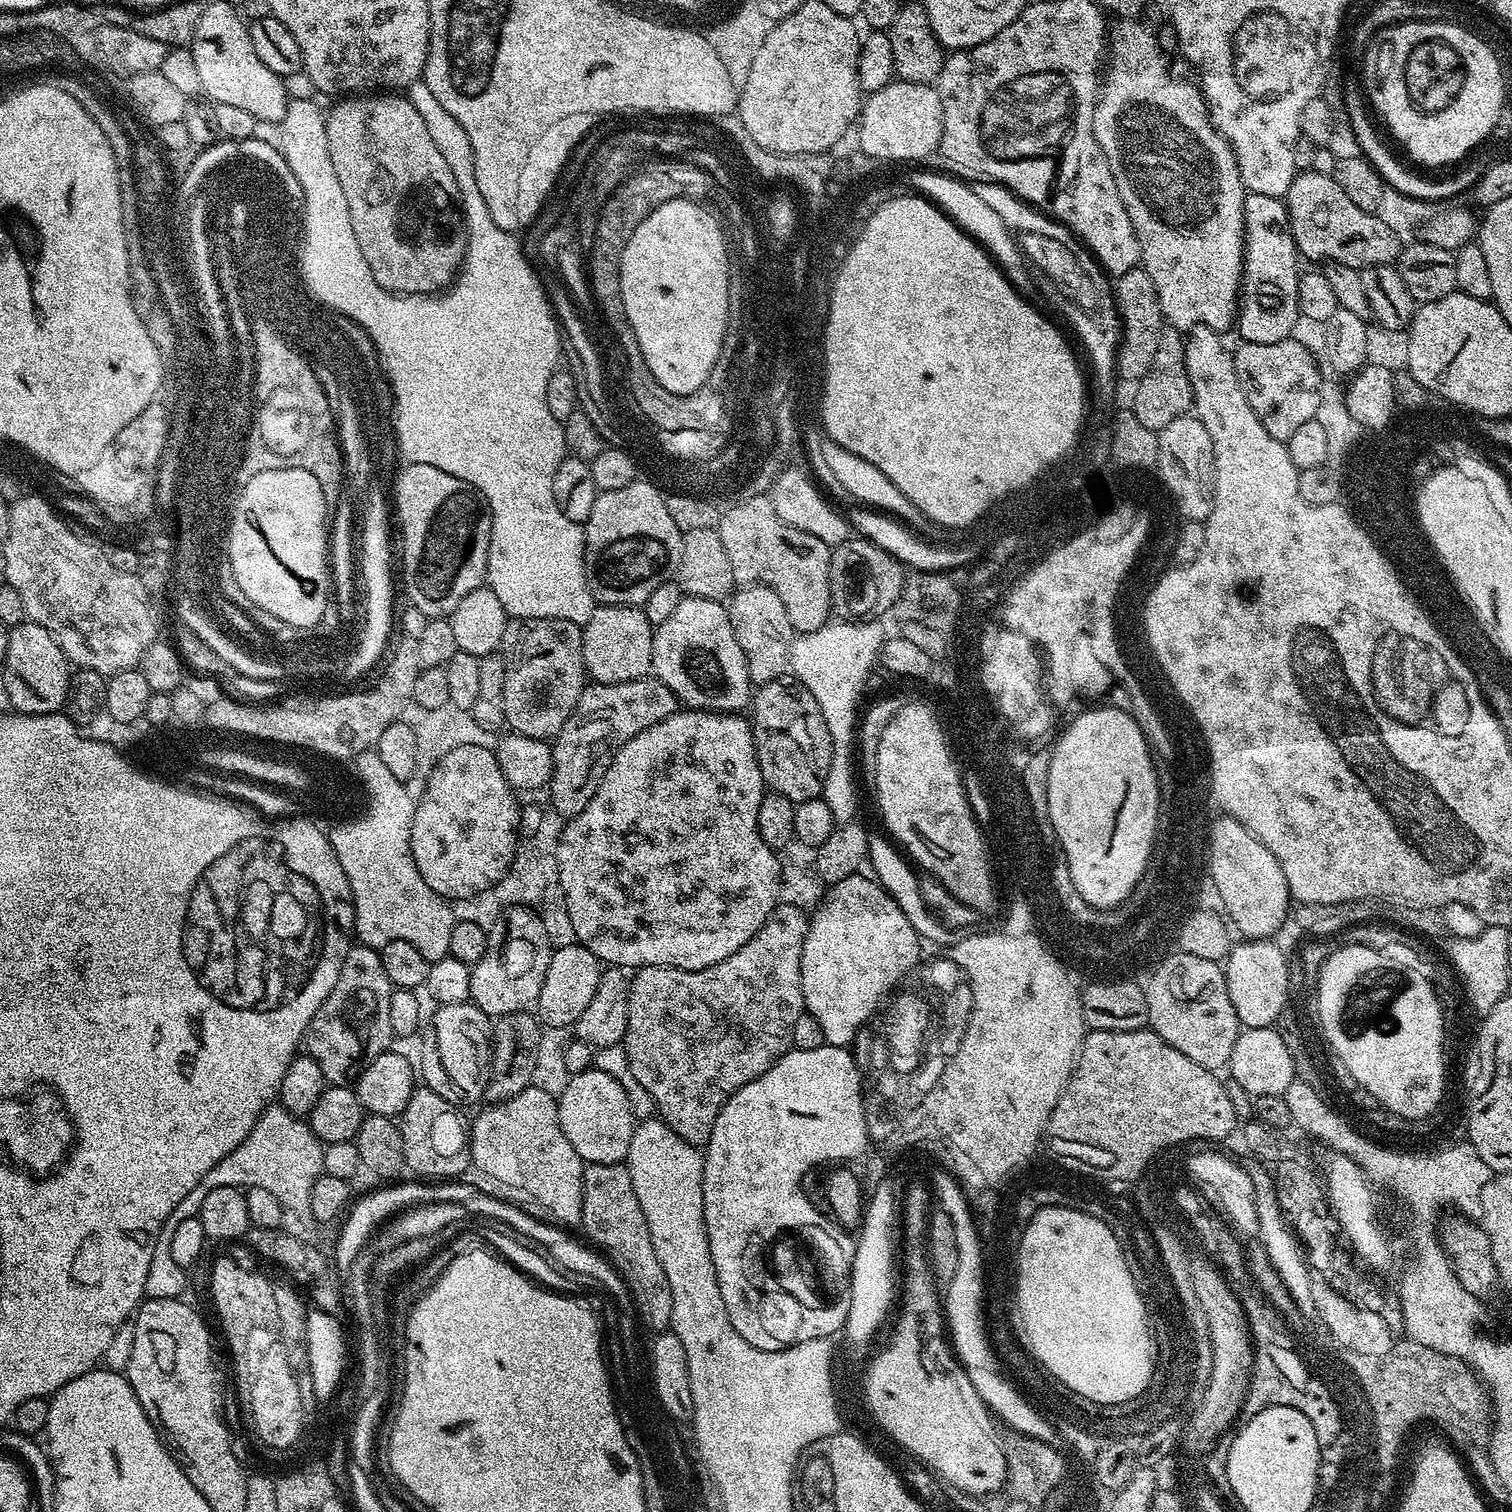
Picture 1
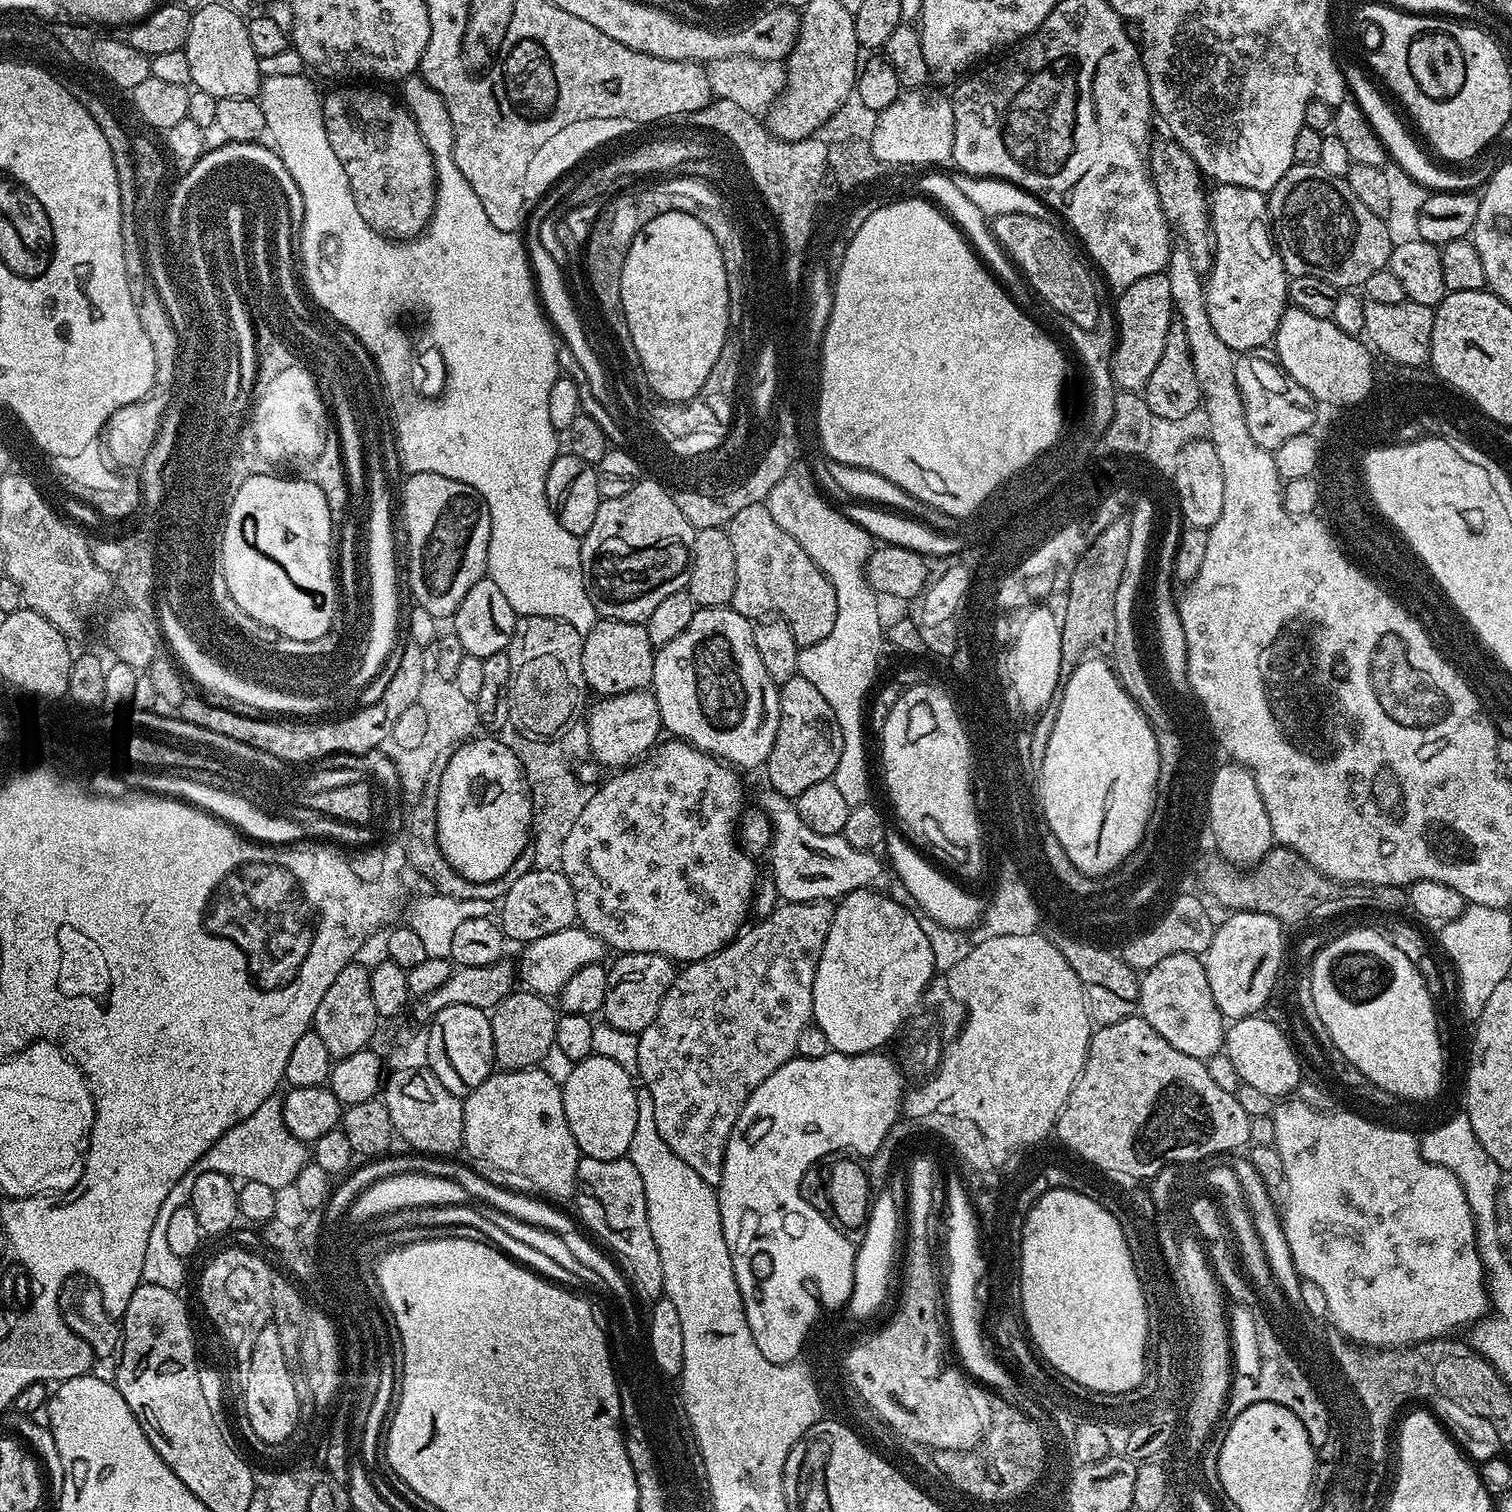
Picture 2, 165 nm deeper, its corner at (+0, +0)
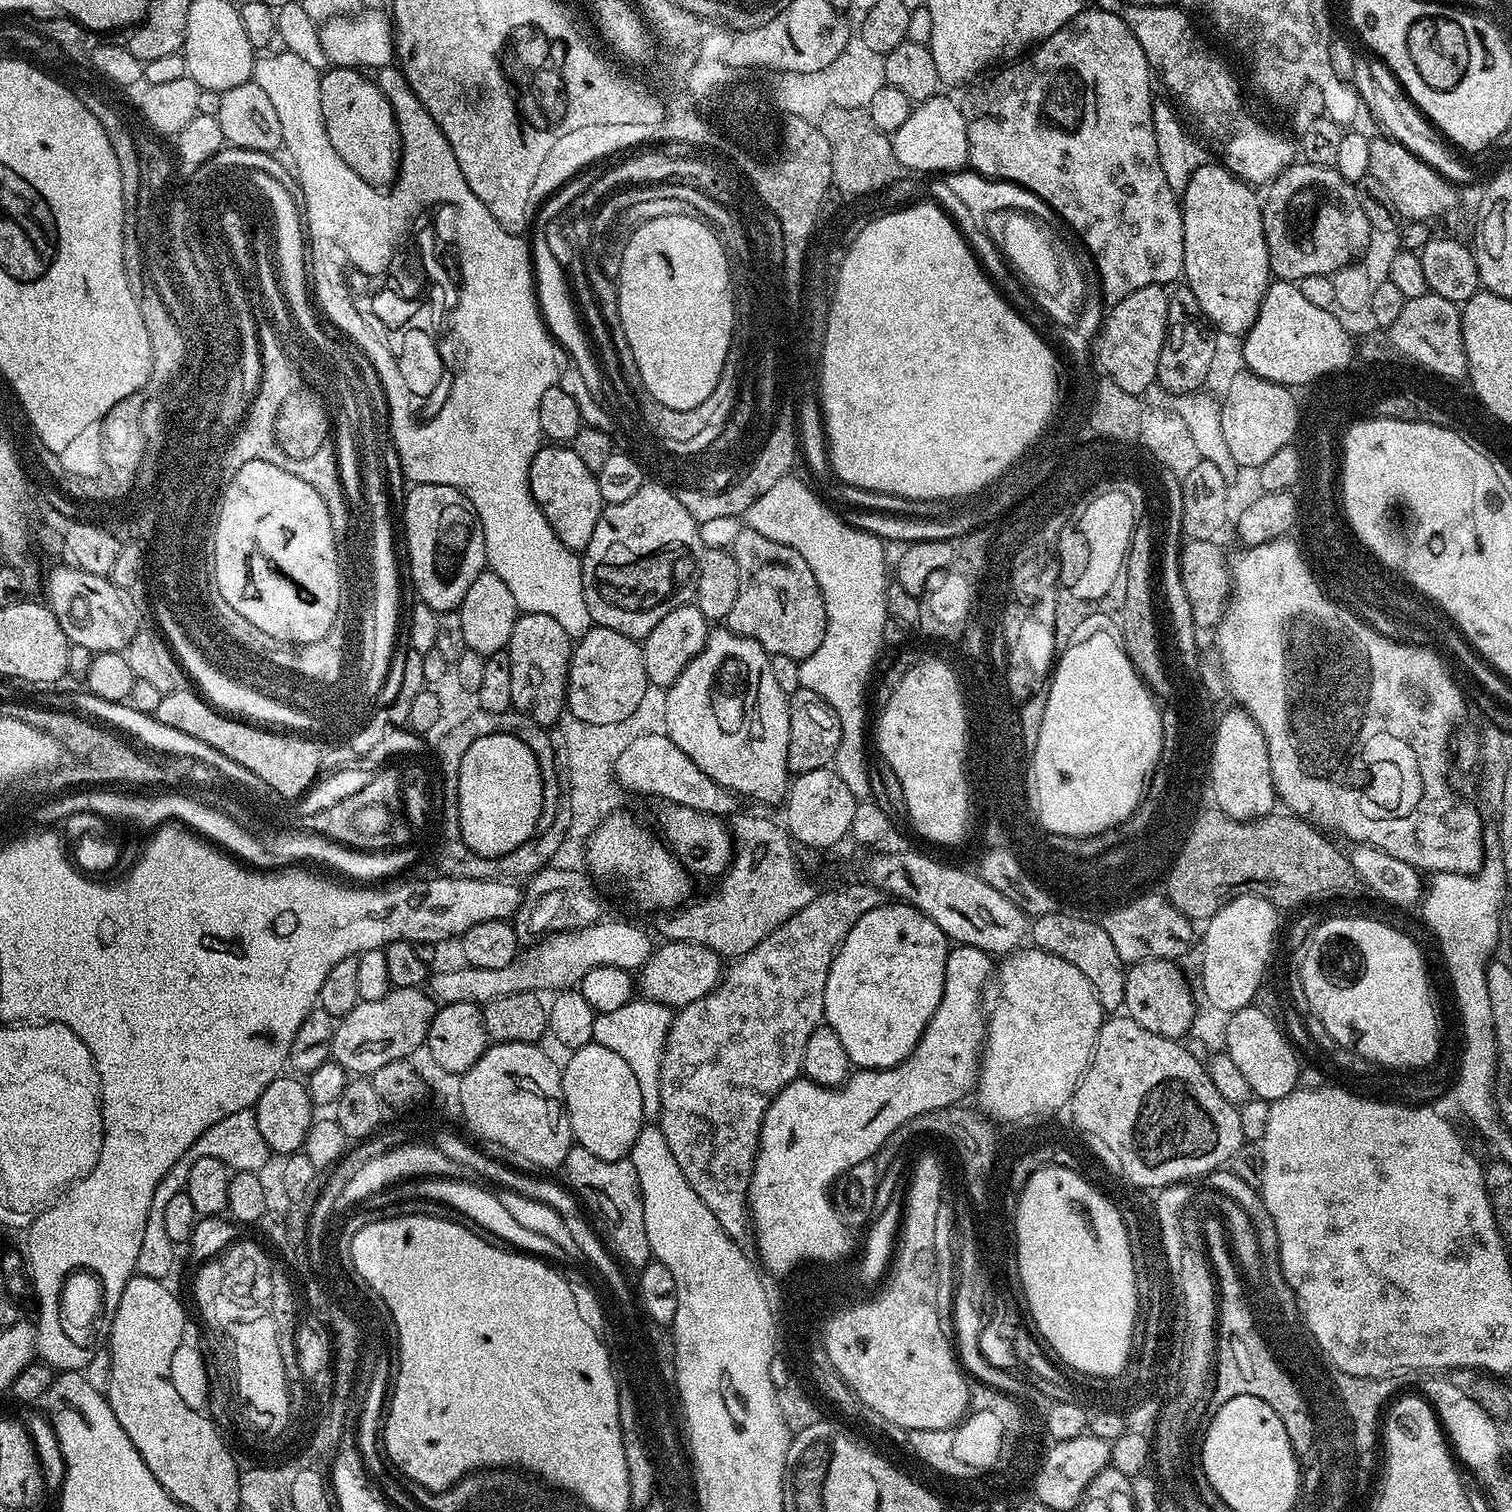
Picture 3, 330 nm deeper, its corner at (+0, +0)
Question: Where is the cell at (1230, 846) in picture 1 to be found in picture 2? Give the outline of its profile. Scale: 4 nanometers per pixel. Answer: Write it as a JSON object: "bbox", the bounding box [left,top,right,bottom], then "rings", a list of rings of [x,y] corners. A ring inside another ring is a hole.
{"bbox":[1206,768,1272,866],"rings":[[[1225,768],[1216,778],[1212,796],[1206,801],[1206,828],[1221,857],[1237,866],[1251,866],[1260,861],[1272,847],[1270,818],[1262,802],[1262,794],[1253,787],[1252,780],[1236,768]]]}

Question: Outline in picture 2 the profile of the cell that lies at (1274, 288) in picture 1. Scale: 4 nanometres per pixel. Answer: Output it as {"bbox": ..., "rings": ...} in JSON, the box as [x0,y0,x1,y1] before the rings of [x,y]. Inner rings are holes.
{"bbox":[1204,184,1290,354],"rings":[[[1216,184],[1210,192],[1210,203],[1208,205],[1208,218],[1210,221],[1210,267],[1206,272],[1204,280],[1204,297],[1206,298],[1206,314],[1210,314],[1210,326],[1214,326],[1214,334],[1218,334],[1218,338],[1222,338],[1222,342],[1226,342],[1226,346],[1232,348],[1236,354],[1252,354],[1263,344],[1271,345],[1273,343],[1276,331],[1280,325],[1280,319],[1284,313],[1284,309],[1289,307],[1289,281],[1290,277],[1284,263],[1279,254],[1276,253],[1276,246],[1272,239],[1272,225],[1268,218],[1268,198],[1267,195],[1258,190],[1250,190],[1246,186],[1234,186],[1233,184]]]}

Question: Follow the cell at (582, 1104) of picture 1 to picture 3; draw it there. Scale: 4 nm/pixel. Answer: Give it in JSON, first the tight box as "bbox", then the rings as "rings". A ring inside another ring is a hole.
{"bbox":[560,1043,646,1160],"rings":[[[590,1043],[575,1049],[562,1068],[560,1085],[564,1091],[564,1107],[572,1123],[575,1143],[590,1150],[594,1158],[603,1160],[622,1160],[631,1153],[634,1138],[646,1123],[642,1110],[642,1090],[630,1070],[630,1065],[606,1050],[606,1046]]]}

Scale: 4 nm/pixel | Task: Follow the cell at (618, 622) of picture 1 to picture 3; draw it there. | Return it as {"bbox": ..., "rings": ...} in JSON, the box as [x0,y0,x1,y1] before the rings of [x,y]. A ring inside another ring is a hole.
{"bbox":[566,626,648,722],"rings":[[[593,626],[581,640],[575,641],[572,650],[566,708],[584,722],[622,722],[637,709],[648,684],[641,645],[631,636],[618,634],[618,630]]]}

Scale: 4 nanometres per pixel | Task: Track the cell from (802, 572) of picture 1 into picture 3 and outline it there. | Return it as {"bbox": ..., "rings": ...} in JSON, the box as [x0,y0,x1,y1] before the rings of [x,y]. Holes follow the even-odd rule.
{"bbox":[726,526,826,662],"rings":[[[747,526],[732,540],[730,551],[738,562],[738,598],[734,601],[734,610],[730,610],[726,627],[730,632],[750,638],[764,647],[772,656],[794,658],[797,662],[806,659],[818,646],[822,646],[822,638],[826,638],[826,602],[822,598],[822,590],[814,578],[810,566],[806,566],[806,558],[798,554],[790,546],[782,542],[774,542],[774,538],[766,538],[766,534],[758,534],[758,530]]]}

